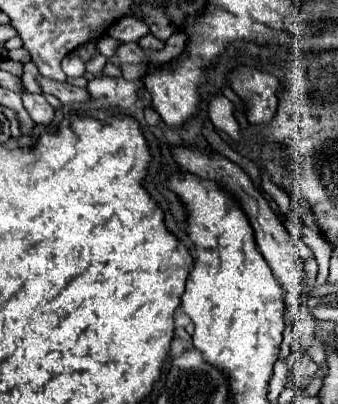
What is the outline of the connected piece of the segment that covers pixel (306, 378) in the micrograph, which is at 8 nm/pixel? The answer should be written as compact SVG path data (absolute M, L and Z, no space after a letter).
M299 360L295 364L295 368L289 372L289 380L293 380L295 388L307 388L317 370L319 370L319 366L313 364L311 360Z

